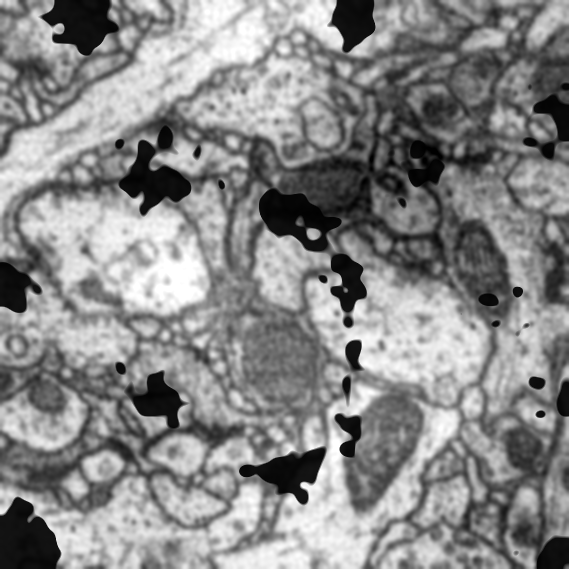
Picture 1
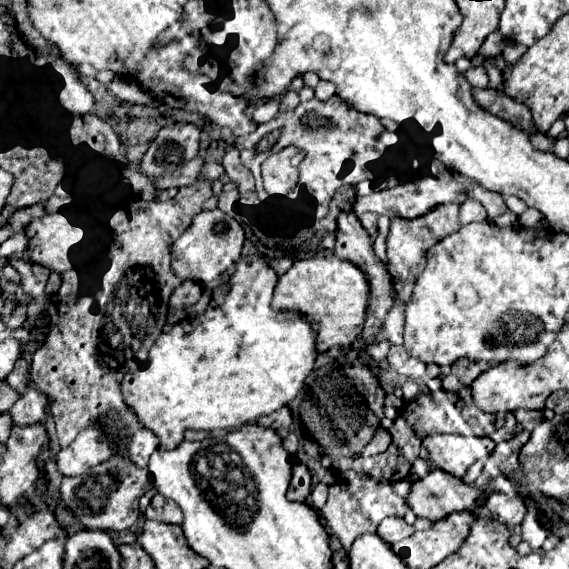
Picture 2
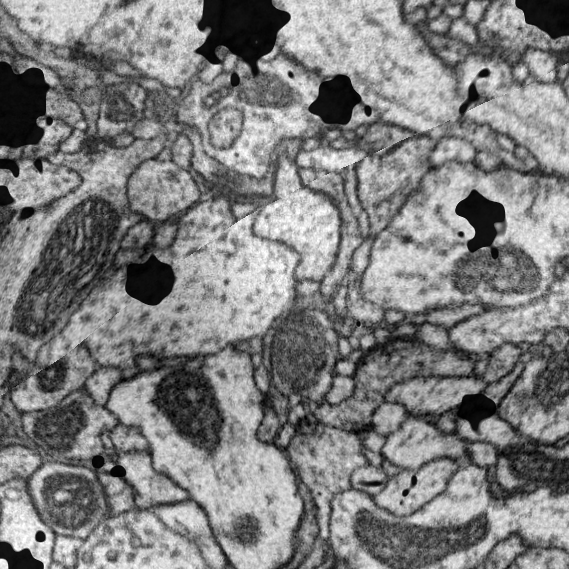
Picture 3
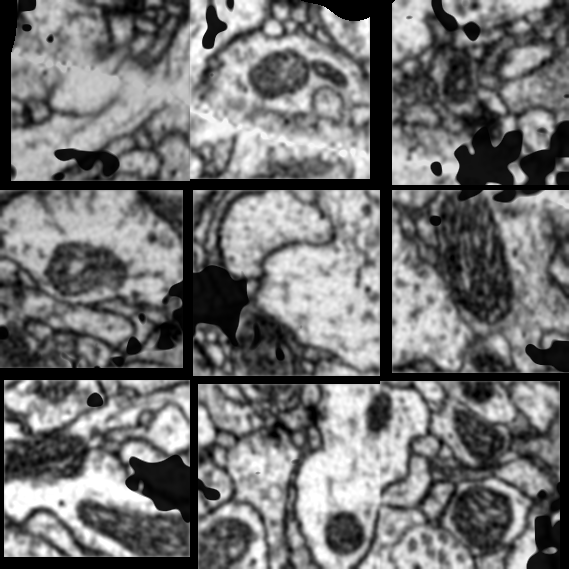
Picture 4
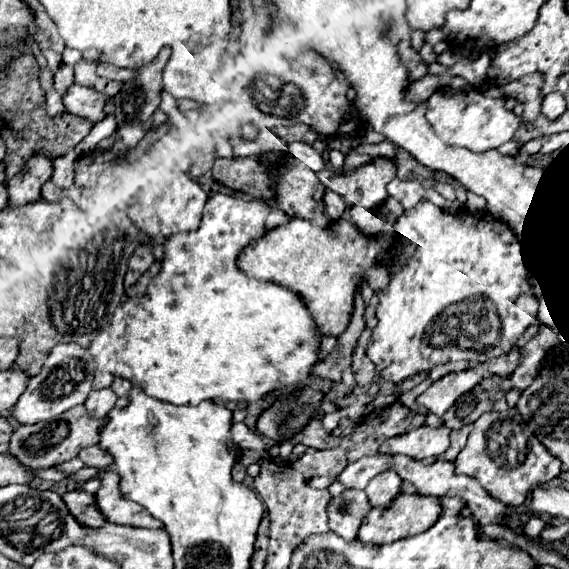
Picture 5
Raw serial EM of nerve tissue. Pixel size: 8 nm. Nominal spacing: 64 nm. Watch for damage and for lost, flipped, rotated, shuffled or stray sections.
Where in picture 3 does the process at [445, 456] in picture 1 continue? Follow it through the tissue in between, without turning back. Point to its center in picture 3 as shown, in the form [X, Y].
[126, 439]

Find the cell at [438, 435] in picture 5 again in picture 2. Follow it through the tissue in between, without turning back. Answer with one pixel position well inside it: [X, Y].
[455, 454]

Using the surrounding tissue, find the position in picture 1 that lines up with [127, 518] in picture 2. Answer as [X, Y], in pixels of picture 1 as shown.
[484, 469]

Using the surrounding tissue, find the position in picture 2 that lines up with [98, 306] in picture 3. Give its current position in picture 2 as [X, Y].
[169, 352]

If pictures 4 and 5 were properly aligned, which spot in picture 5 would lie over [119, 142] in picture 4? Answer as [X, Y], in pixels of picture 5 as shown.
[431, 173]

